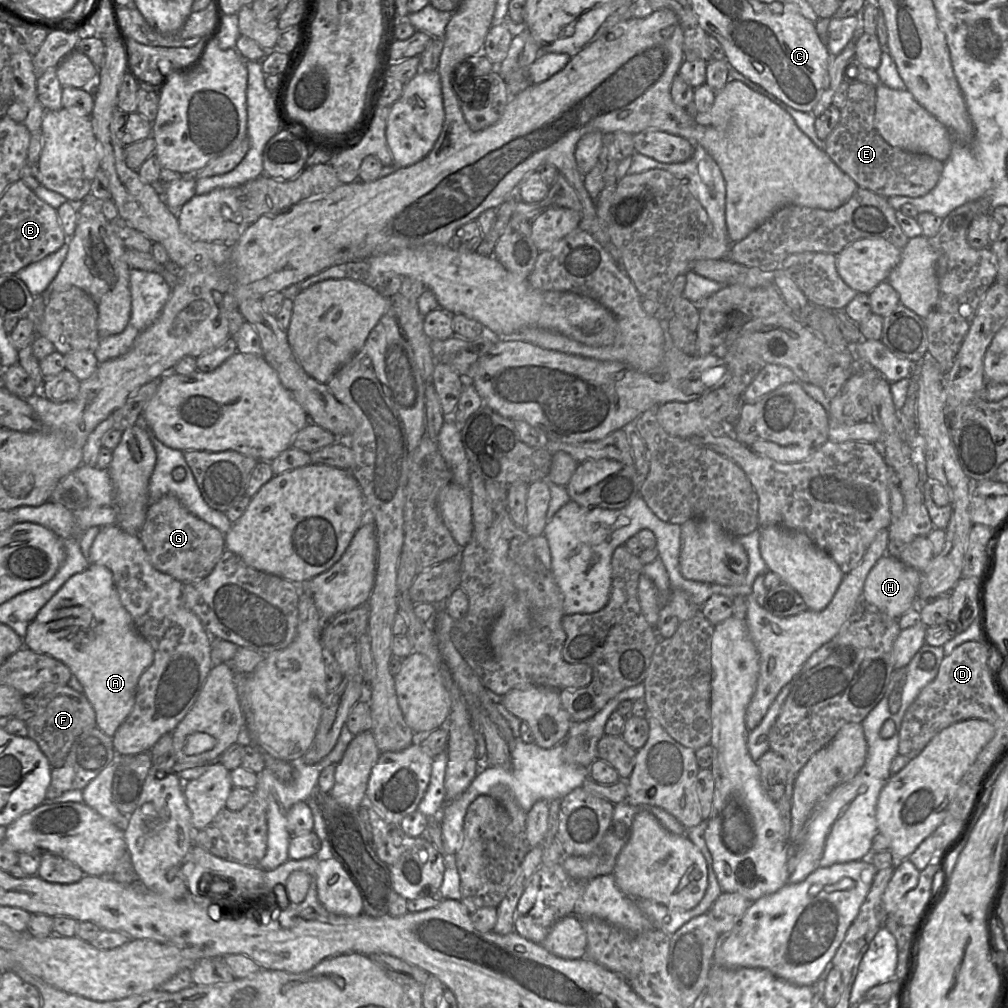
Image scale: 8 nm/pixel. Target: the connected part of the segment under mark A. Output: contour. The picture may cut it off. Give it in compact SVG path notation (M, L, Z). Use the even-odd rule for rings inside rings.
M89 564L83 572L64 583L28 625L23 641L28 649L60 660L70 669L95 711L96 726L111 738L132 711L139 678L154 660L152 646L138 632L131 615L120 601L111 571L98 564Z

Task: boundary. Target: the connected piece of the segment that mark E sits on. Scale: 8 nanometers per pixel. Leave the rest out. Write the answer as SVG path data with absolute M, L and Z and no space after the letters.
M863 82L850 84L846 102L840 109L840 120L824 141L824 151L858 187L886 198L926 195L938 183L944 162L927 154L913 153L889 145L874 126L875 106L875 86Z

